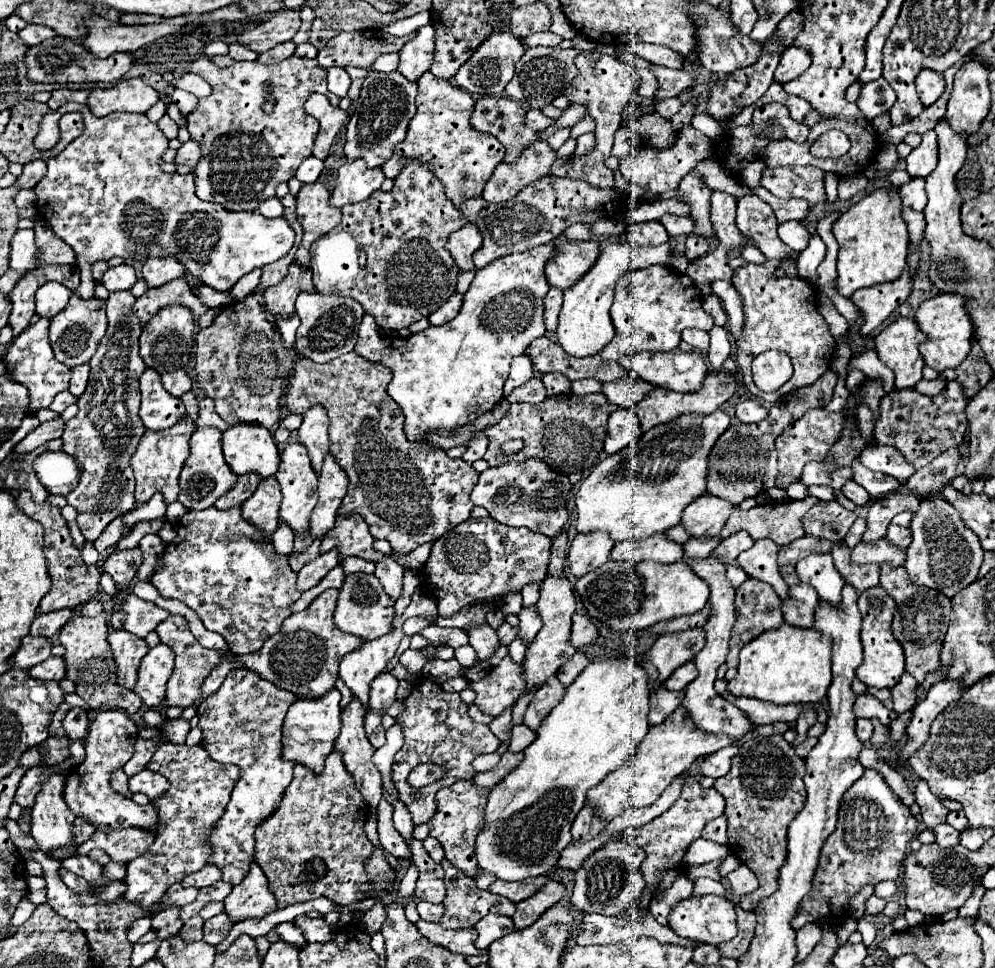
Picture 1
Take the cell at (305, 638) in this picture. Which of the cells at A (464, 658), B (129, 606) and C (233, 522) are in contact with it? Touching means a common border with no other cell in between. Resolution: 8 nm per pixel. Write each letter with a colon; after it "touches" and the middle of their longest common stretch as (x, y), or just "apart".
A: apart
B: touches (150, 601)
C: touches (211, 629)

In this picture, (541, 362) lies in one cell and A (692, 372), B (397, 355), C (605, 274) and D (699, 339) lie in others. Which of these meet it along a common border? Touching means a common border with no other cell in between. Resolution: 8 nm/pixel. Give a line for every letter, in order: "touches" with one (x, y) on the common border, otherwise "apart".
A: touches (641, 352)
B: touches (532, 341)
C: touches (609, 313)
D: touches (692, 327)

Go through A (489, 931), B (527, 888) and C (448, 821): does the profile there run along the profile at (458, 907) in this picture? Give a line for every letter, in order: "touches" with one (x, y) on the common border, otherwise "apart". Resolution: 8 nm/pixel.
A: touches (492, 913)
B: touches (502, 895)
C: touches (458, 868)

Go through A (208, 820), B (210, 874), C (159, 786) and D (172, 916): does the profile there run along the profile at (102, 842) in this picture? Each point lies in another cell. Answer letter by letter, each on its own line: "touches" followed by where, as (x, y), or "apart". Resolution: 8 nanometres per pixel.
A: touches (144, 852)
B: apart
C: apart
D: apart

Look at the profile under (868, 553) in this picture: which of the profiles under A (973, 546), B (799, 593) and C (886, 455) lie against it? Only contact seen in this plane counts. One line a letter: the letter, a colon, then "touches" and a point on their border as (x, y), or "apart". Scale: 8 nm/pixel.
A: touches (906, 556)
B: apart
C: apart

